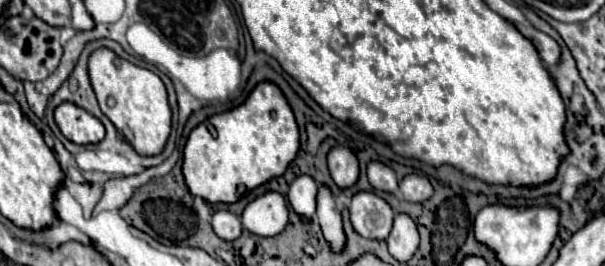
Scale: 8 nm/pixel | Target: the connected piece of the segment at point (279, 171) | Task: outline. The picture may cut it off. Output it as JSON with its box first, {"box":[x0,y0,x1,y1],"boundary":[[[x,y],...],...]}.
{"box":[182,83,300,203],"boundary":[[[260,83],[250,93],[244,105],[206,119],[190,133],[184,147],[182,171],[184,171],[186,185],[192,195],[198,195],[208,203],[236,203],[240,199],[238,197],[240,185],[244,185],[246,191],[252,191],[260,187],[262,183],[284,175],[284,171],[296,157],[298,149],[300,149],[300,133],[298,133],[298,125],[296,125],[296,119],[288,101],[284,99],[282,91],[276,85]]]}

